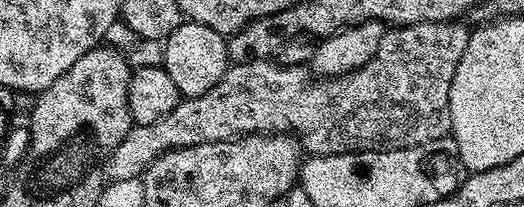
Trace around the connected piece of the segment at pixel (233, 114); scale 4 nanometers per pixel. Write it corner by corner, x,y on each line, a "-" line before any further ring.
446,22
444,24
416,24
406,28
390,27
385,33
383,42
379,42
379,50
376,56
362,68
356,68
354,72
349,72
345,76
330,76
328,78
318,78
308,67
296,64
282,68
280,64
269,58
254,58
248,64
233,64
223,74
223,78
207,94
199,94
182,99
181,103
171,110
162,120
156,120
153,124
138,124
129,129
129,133
115,146
115,150
104,161
103,172
109,180
122,180
123,178
144,177
146,170
163,154
167,154
176,148
186,148
187,146
199,146
207,142
223,142
224,140
235,140
239,136
251,136
254,134
295,134
302,149
309,156
326,156
327,154
343,154
344,152
383,152
387,148
410,148
416,144
426,144
432,140
438,140
450,135
449,127
451,118
449,117
449,91
451,90
451,78
455,74
455,66
459,58
463,58
463,50
467,50
470,29
461,22

